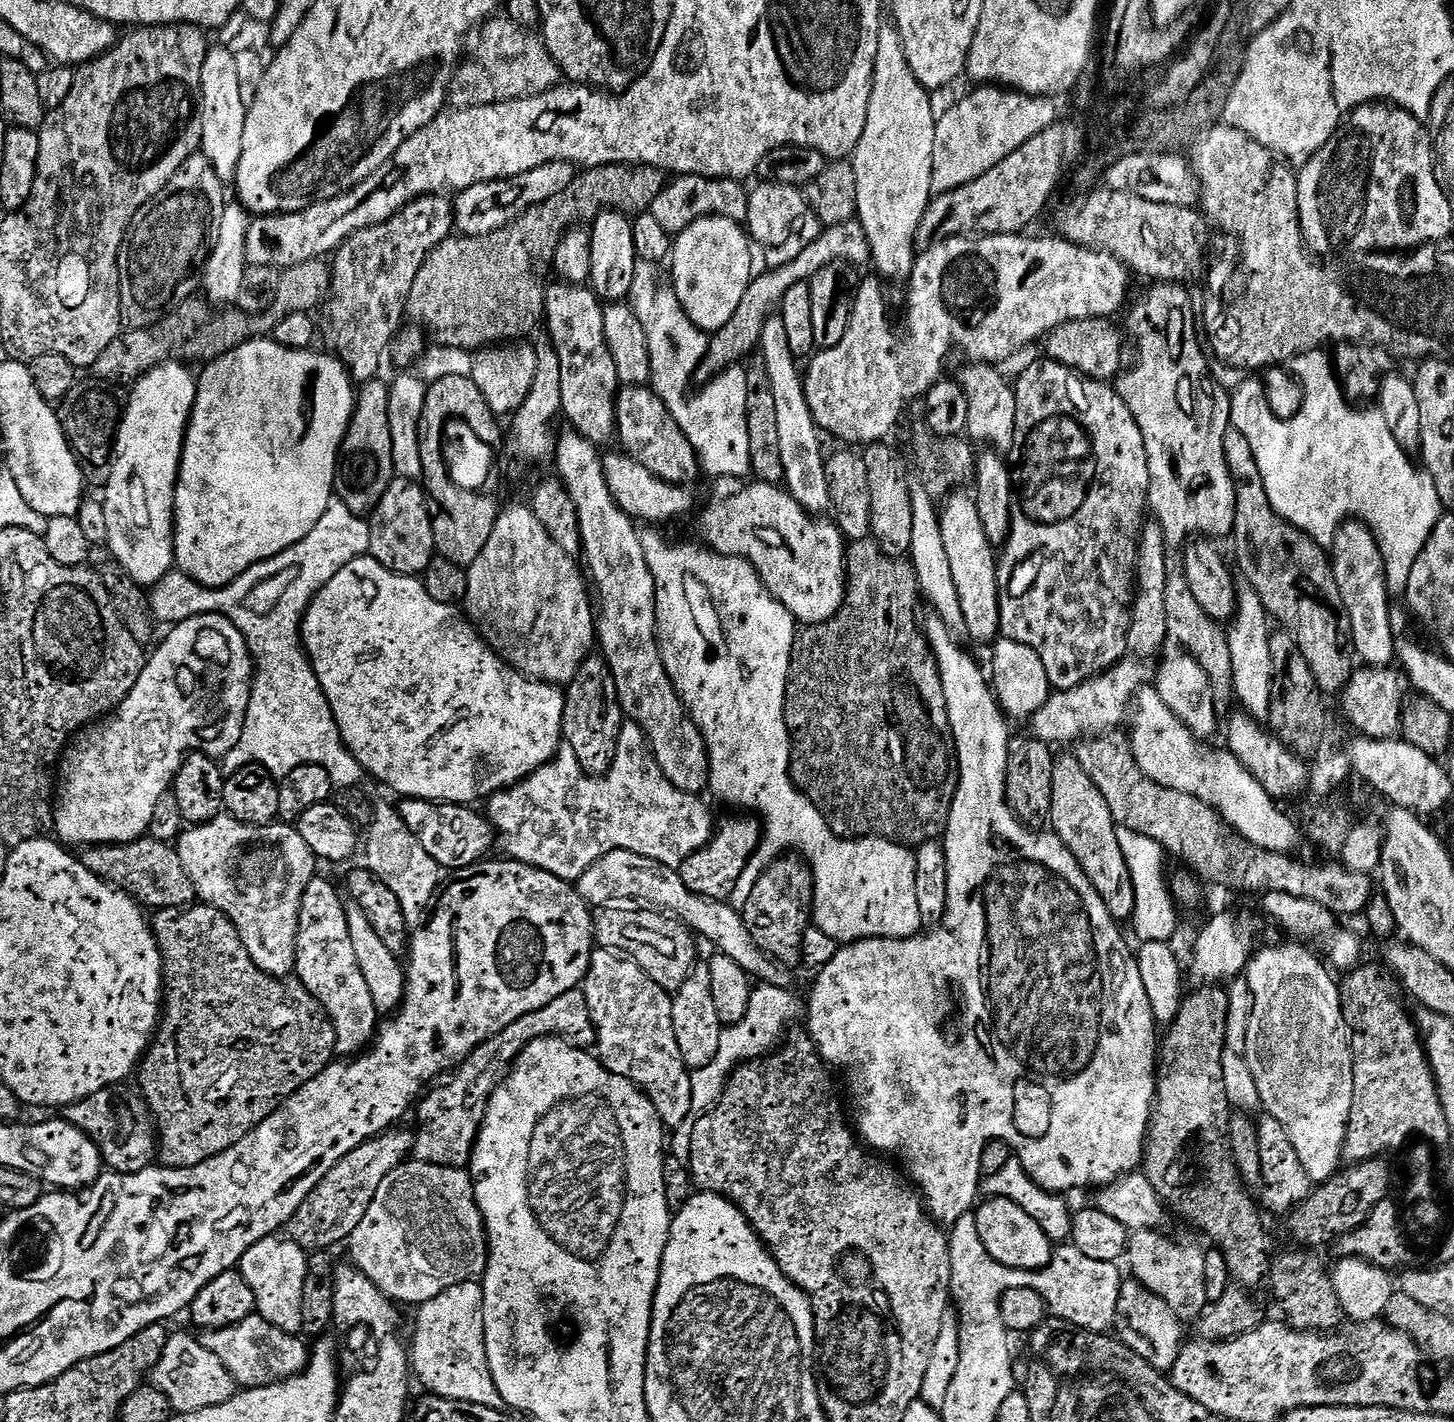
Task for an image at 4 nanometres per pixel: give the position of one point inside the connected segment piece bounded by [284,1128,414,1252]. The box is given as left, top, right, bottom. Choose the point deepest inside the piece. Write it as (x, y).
(346, 1189)

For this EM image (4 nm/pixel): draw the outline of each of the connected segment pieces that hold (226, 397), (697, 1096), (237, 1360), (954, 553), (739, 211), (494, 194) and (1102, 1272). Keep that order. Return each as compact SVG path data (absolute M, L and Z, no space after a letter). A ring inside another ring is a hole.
M253 338L245 344L239 344L224 356L217 356L215 360L205 363L204 373L195 381L196 400L192 403L192 411L183 435L178 475L174 483L174 531L171 533L171 549L175 567L206 588L222 588L225 584L231 584L237 576L249 571L253 566L280 555L308 531L312 522L319 518L330 503L334 492L330 478L336 475L336 465L342 451L342 432L341 429L340 432L336 429L336 392L348 392L354 388L354 384L347 368L335 356L323 351L312 351L283 348L271 338Z
M765 983L757 985L751 991L745 1017L721 1031L718 1054L711 1066L696 1068L689 1073L688 1091L691 1094L693 1109L711 1108L724 1092L727 1080L737 1066L771 1053L781 1043L780 1035L787 1030L788 1023L796 1016L796 1000L791 994L787 988L775 988L774 985Z
M253 1314L231 1326L205 1331L202 1342L211 1352L218 1354L222 1366L230 1370L239 1387L257 1388L277 1379L299 1375L307 1367L310 1354L300 1338L279 1330L260 1315Z
M953 494L947 497L946 503L943 505L943 508L948 511L948 516L940 516L940 521L944 523L942 540L948 540L946 558L950 558L950 570L954 578L954 586L958 590L964 619L968 622L973 620L976 623L972 632L978 639L992 642L997 639L998 633L1001 631L1002 595L996 584L998 556L994 551L994 545L988 541L982 530L982 522L976 509L975 499L971 495L960 495Z
M677 175L664 189L657 191L650 201L650 211L658 218L662 230L679 234L707 216L721 216L727 220L744 222L748 219L748 197L746 188L738 180L717 180L715 176Z
M554 161L520 172L516 176L461 189L453 199L454 204L452 203L455 231L466 236L481 236L498 230L530 206L541 204L546 198L550 198L550 194L564 190L566 186L572 184L575 177L575 165Z
M1073 1244L1061 1245L1053 1251L1052 1270L1043 1271L1040 1276L1043 1303L1049 1311L1051 1308L1051 1313L1057 1319L1081 1331L1107 1333L1112 1330L1111 1326L1118 1318L1118 1296L1122 1283L1118 1267L1117 1263L1090 1258L1087 1252Z

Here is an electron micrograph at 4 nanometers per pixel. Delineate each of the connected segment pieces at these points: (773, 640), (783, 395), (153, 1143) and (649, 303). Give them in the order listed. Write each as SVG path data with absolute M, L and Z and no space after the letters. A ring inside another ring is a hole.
M676 544L668 552L668 572L672 580L661 579L658 584L658 599L656 611L658 613L658 627L656 638L660 645L660 657L664 663L666 674L670 682L675 686L680 695L680 702L684 705L687 715L690 717L700 736L704 740L704 746L708 750L708 781L707 787L716 791L717 798L732 806L740 806L746 810L758 812L762 819L762 832L765 841L770 845L786 850L794 848L810 865L812 874L812 898L810 901L810 920L820 932L840 940L836 942L851 942L855 939L871 939L873 936L883 936L894 940L903 940L915 936L921 930L916 927L916 906L918 900L912 900L912 859L911 851L907 852L903 843L894 840L881 840L875 836L863 838L845 838L836 835L825 822L824 816L801 792L797 786L789 780L788 766L781 763L783 751L786 745L786 732L780 722L780 702L782 702L782 682L785 681L786 670L791 669L792 653L796 647L798 635L798 621L796 617L786 610L786 606L779 604L769 594L768 588L760 581L752 565L747 560L741 560L739 556L721 556L719 552L709 550L707 547L696 544Z
M773 314L764 324L763 336L759 347L764 348L764 361L762 367L768 374L768 381L772 387L773 414L776 419L774 433L778 442L781 464L784 467L784 475L787 483L804 484L816 476L816 471L821 471L822 456L820 460L820 439L822 433L811 420L800 389L800 372L796 370L797 357L792 355L783 319Z
M115 1087L103 1088L93 1095L96 1100L92 1100L89 1096L85 1097L88 1104L82 1103L81 1100L76 1101L80 1108L76 1108L76 1112L72 1112L72 1119L69 1124L76 1120L73 1124L76 1128L80 1124L84 1124L85 1132L93 1142L100 1140L98 1150L100 1151L101 1161L105 1156L108 1158L102 1162L105 1169L114 1172L137 1172L143 1168L149 1167L157 1159L158 1156L158 1137L154 1131L153 1123L150 1121L150 1113L143 1104L139 1095L124 1092L116 1092Z
M637 260L632 264L632 268L634 271L628 272L630 290L624 288L628 295L625 296L622 292L620 294L624 298L627 297L626 302L635 318L637 318L638 324L642 328L643 336L646 338L648 361L652 370L650 384L653 392L670 410L671 417L678 422L679 428L686 434L687 440L697 454L697 459L705 469L719 468L719 474L724 476L728 472L727 468L736 468L732 472L736 478L742 474L738 468L744 468L746 472L751 471L752 454L749 446L747 369L740 364L729 365L721 369L721 373L706 386L696 392L688 391L692 374L700 362L708 356L709 335L694 326L688 316L678 306L672 306L672 309L662 306L658 298L653 265Z

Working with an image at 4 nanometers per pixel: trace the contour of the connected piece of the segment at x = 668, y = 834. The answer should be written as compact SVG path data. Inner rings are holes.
M628 722L628 736L624 736L624 748L618 749L620 749L620 760L616 760L616 768L612 766L612 776L608 776L608 780L600 776L604 782L604 820L608 820L608 824L604 824L604 842L599 847L599 851L606 853L617 848L618 850L633 851L634 854L640 854L645 858L654 859L663 866L670 866L670 864L678 866L682 864L692 853L699 852L701 848L705 847L714 835L714 820L712 824L712 816L708 813L707 806L700 801L701 797L699 795L678 790L678 786L674 786L668 781L666 774L658 766L656 757L652 755L652 749L648 746L648 737L645 736L644 729L639 724ZM624 796L628 796L628 820L620 820L620 800L624 800Z

